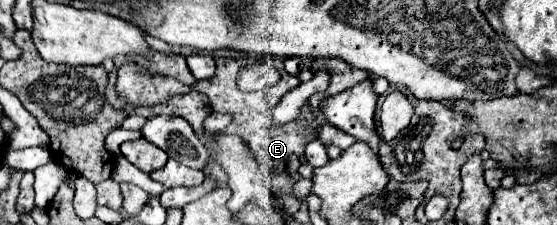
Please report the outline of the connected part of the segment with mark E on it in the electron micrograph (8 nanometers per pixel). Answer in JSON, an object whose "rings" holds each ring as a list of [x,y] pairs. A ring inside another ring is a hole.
{"rings":[[[215,58],[215,64],[217,64],[217,70],[213,74],[213,78],[209,80],[197,80],[191,88],[195,88],[197,92],[205,92],[209,96],[209,104],[213,112],[229,112],[233,114],[233,122],[223,130],[225,134],[235,134],[235,136],[241,136],[245,140],[245,144],[253,150],[257,162],[259,162],[259,168],[269,176],[269,182],[271,182],[271,188],[275,190],[277,196],[281,196],[283,192],[291,194],[291,188],[293,184],[301,178],[297,174],[297,168],[299,168],[299,156],[303,154],[305,150],[305,144],[309,144],[309,140],[313,138],[305,138],[303,132],[307,132],[299,118],[285,124],[285,126],[275,126],[271,116],[269,116],[269,110],[273,106],[279,104],[279,100],[283,98],[283,94],[287,94],[291,88],[295,88],[299,84],[299,80],[291,74],[287,74],[281,64],[279,64],[279,82],[269,86],[269,88],[263,88],[263,90],[257,90],[257,92],[241,92],[235,84],[235,78],[237,78],[237,72],[241,68],[241,60],[233,60],[233,58]],[[221,62],[227,62],[227,68],[223,68]]]}

